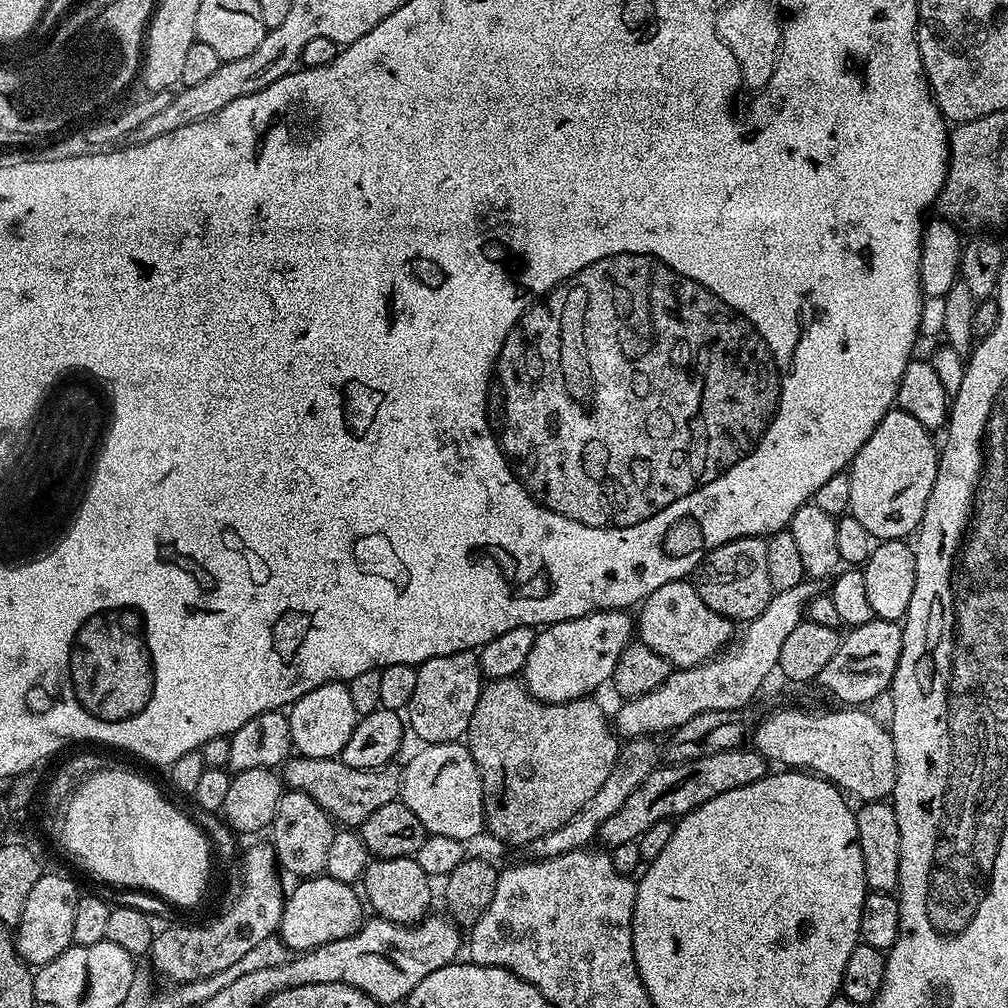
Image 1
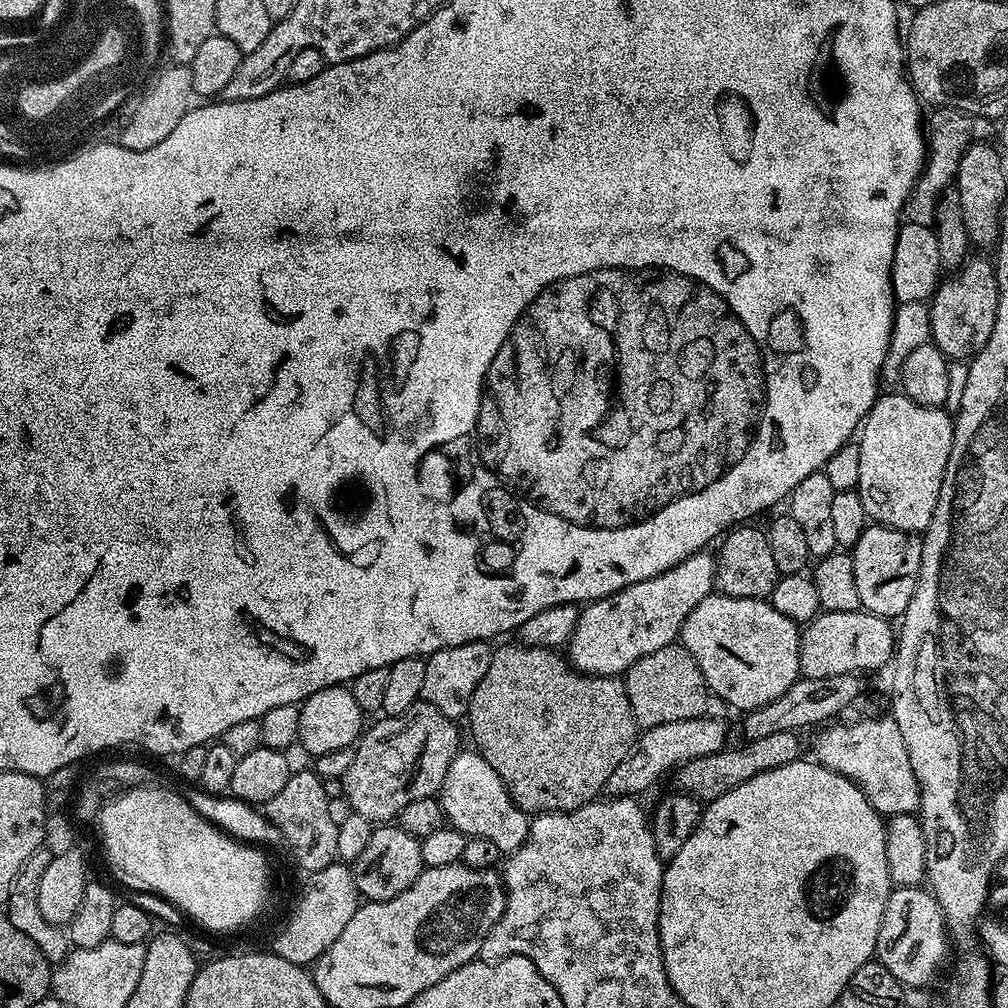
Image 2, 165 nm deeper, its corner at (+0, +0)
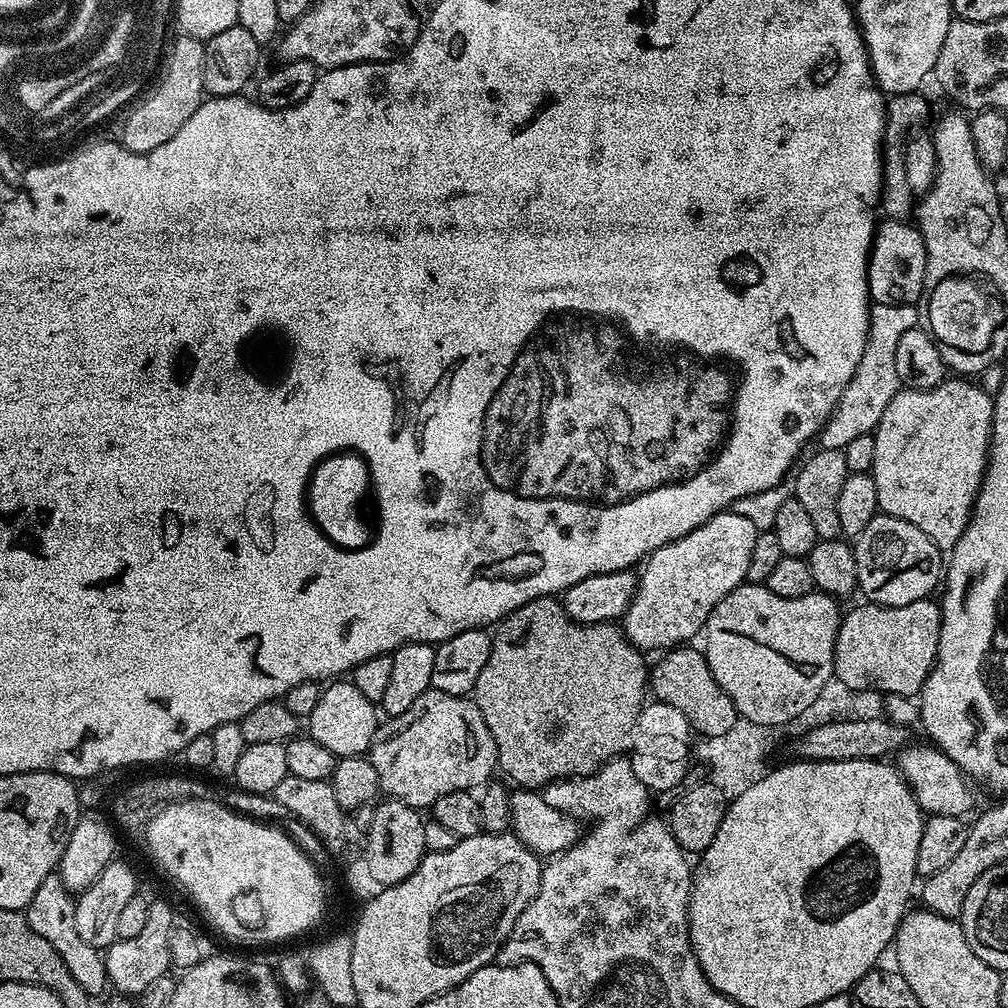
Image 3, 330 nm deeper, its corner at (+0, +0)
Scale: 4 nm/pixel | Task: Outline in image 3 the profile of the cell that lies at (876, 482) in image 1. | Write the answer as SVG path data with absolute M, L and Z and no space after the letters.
M946 378L930 390L904 388L893 396L890 406L886 406L886 414L882 414L882 422L878 422L874 433L874 466L870 474L874 478L874 486L878 486L880 512L886 516L902 518L902 522L910 522L910 526L918 526L918 530L922 530L922 534L926 534L926 538L930 538L930 542L934 542L942 550L951 550L966 530L968 519L972 517L976 495L980 492L980 484L984 481L984 470L988 466L988 445L992 443L993 397L979 383L971 384L968 380L971 379Z

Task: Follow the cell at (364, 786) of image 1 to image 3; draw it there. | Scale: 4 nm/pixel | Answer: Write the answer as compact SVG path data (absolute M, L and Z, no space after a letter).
M434 687L428 688L426 694L420 695L410 706L410 710L406 710L406 714L385 719L377 727L366 755L376 771L381 793L385 797L406 802L417 810L431 809L432 804L442 798L442 794L479 789L493 779L492 771L495 773L498 768L496 743L475 699L468 696L451 696Z

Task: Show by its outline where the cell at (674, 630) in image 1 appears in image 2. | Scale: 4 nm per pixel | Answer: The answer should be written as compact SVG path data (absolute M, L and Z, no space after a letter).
M713 594L702 598L694 610L690 610L690 618L682 626L678 640L684 649L698 662L698 670L702 670L702 678L708 683L708 691L713 697L725 700L732 708L741 708L747 714L753 708L766 706L781 698L800 674L800 633L801 625L795 624L786 614L774 610L767 599L734 598L723 594Z

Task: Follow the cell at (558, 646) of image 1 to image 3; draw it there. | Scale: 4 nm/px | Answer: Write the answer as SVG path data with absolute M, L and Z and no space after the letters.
M725 510L712 516L706 522L702 522L702 526L690 530L690 534L669 544L663 544L643 561L638 572L636 593L622 617L624 637L635 648L645 654L651 654L655 648L671 650L687 645L691 636L699 637L703 633L704 624L710 618L714 606L718 606L718 602L722 602L726 594L745 583L758 527L756 528L750 517L736 511Z

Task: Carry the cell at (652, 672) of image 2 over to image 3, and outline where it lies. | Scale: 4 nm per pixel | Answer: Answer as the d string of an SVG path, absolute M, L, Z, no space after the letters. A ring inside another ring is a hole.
M677 646L665 651L664 656L650 668L650 692L657 701L674 706L686 718L691 731L701 737L726 734L737 720L734 702L714 682L710 666L699 647ZM653 692L653 694L652 694Z

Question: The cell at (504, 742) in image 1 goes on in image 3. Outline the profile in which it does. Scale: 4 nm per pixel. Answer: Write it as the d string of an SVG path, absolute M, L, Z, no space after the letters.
M543 596L526 602L526 606L505 616L499 624L495 625L491 637L490 658L486 658L486 666L482 666L482 674L478 674L474 699L478 710L482 710L482 718L486 722L486 726L490 726L490 734L496 743L496 763L499 771L501 773L504 771L509 776L507 779L513 785L516 783L516 786L524 790L540 790L544 785L552 784L556 780L571 780L578 776L588 776L590 773L598 771L607 760L623 757L629 751L631 730L634 729L634 722L638 718L640 709L646 703L644 692L646 696L646 689L650 684L650 668L647 663L644 665L645 653L635 648L624 637L624 629L619 623L579 624L569 618L563 603L556 596Z

